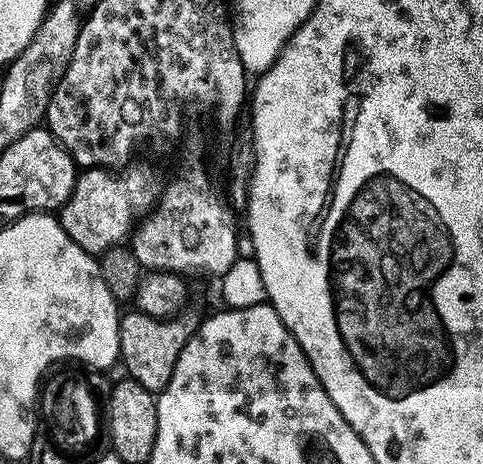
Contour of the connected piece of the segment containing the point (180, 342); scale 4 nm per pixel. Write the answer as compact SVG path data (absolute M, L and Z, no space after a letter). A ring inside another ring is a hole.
M133 310L133 313L121 318L121 360L127 371L128 379L134 380L147 391L160 394L171 382L175 374L175 366L179 362L179 354L187 346L187 342L197 331L198 321L181 320L182 318L157 319Z

